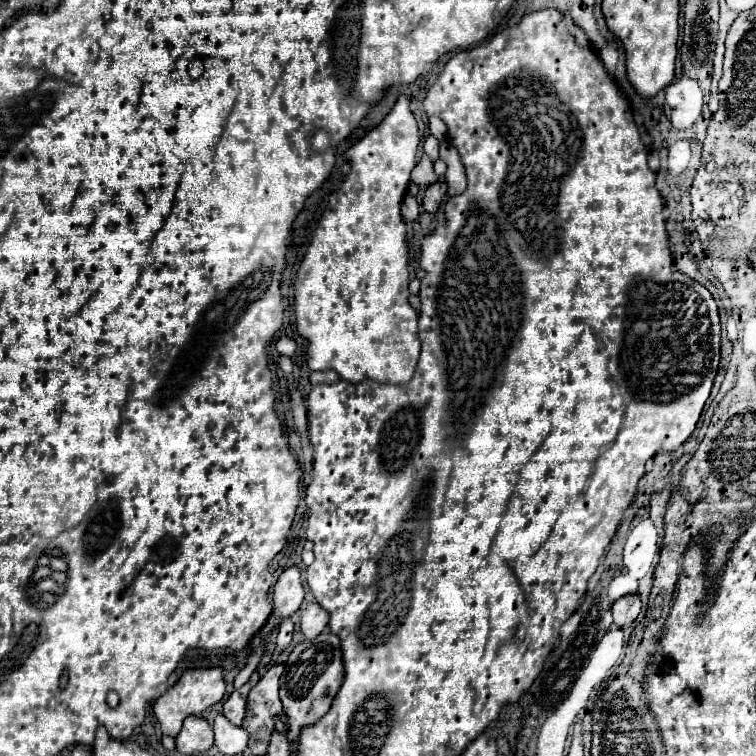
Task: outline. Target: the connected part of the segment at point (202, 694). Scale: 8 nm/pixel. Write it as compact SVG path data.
M211 667L211 669L189 669L189 671L185 671L179 677L179 681L163 697L159 697L153 705L153 711L159 719L163 735L175 737L181 731L181 723L183 723L185 717L201 715L207 707L221 701L223 693L225 693L225 681L223 681L223 671L221 669Z

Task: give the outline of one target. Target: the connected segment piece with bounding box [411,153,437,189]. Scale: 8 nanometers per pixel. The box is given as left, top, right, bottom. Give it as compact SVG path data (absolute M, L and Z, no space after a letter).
M423 153L419 165L417 165L417 167L413 169L413 173L411 173L411 179L413 179L419 187L423 187L423 189L425 189L429 183L437 181L437 175L435 175L435 171L433 171L433 159L431 159L429 155Z

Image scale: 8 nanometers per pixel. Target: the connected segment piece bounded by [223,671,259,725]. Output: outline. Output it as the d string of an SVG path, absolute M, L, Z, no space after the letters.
M255 671L255 673L251 675L251 679L249 679L241 689L235 689L235 691L229 695L229 699L225 701L225 705L223 705L223 715L225 715L233 725L241 725L241 721L243 721L243 717L245 717L245 711L247 711L247 695L249 695L249 691L257 685L257 681L259 681L259 673Z

